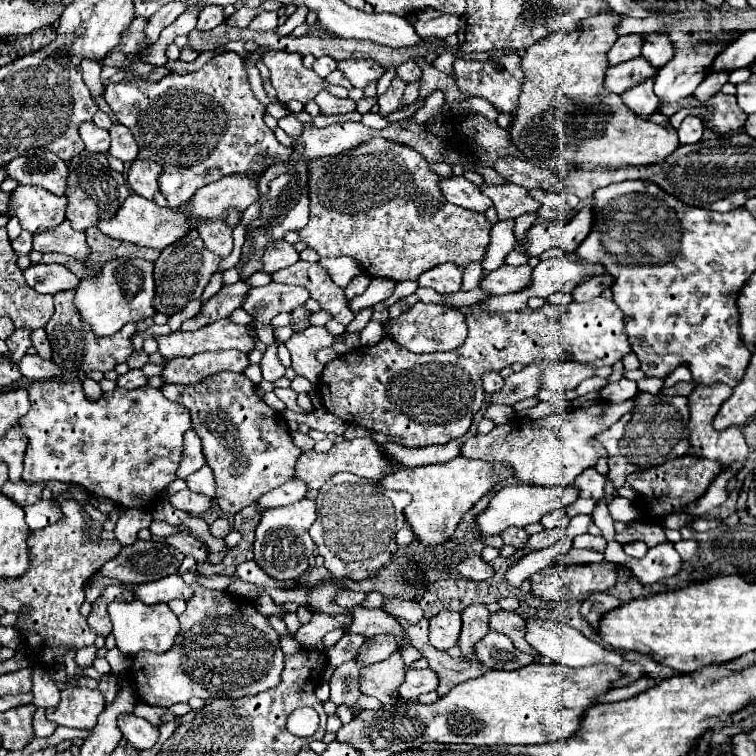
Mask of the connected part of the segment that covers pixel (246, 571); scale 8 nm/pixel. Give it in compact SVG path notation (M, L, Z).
M244 561L242 565L238 565L234 575L240 577L242 581L248 581L248 583L254 583L260 587L282 587L282 589L298 587L296 581L276 581L276 579L268 577L262 569L258 569L258 565L254 561Z

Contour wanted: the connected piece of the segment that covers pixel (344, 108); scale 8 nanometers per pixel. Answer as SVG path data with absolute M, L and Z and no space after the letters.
M328 91L318 93L314 97L314 101L320 105L320 113L324 113L324 115L340 115L340 113L348 113L348 111L356 109L356 101L352 101L350 97L340 99L340 97L330 95Z

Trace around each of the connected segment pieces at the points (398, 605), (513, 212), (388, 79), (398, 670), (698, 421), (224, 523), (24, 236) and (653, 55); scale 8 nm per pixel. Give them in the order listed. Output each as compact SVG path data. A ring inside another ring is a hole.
M386 601L384 611L396 619L406 619L410 625L418 623L422 619L422 609L416 601Z
M506 183L506 185L498 185L498 187L482 185L482 191L494 201L500 221L516 219L522 213L538 213L538 209L540 209L538 201L534 201L528 195L528 191L514 183Z
M395 68L385 71L383 76L377 82L377 92L375 97L379 97L380 95L384 94L387 91L394 77L396 77Z
M392 653L386 661L368 665L360 671L360 681L358 689L364 695L376 697L380 703L390 703L398 699L398 685L402 683L404 677L404 665L398 653Z
M700 385L690 397L688 397L688 407L690 407L690 423L688 423L688 431L690 431L690 455L694 457L706 457L712 461L718 461L722 465L722 471L732 469L732 465L736 465L738 469L744 467L744 461L748 457L748 445L740 433L738 427L730 427L724 433L714 431L712 427L712 419L718 413L720 405L730 397L732 389L726 385Z
M218 517L218 519L210 525L210 533L212 533L214 537L220 537L220 539L224 539L224 537L230 533L230 529L232 529L232 525L230 525L230 521L228 521L226 517Z
M22 231L14 241L12 241L12 249L14 253L20 257L20 255L28 255L32 251L32 233L26 233Z
M648 33L646 35L646 43L642 47L642 55L656 67L660 69L662 65L666 65L670 61L674 53L674 47L672 47L672 41L668 35L664 33Z

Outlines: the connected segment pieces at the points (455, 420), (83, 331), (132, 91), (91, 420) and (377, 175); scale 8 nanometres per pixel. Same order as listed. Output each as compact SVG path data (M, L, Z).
M596 297L586 303L574 301L566 307L566 311L550 303L544 303L542 309L524 307L514 313L486 313L480 307L476 307L466 315L466 323L468 323L468 337L454 351L416 355L400 347L392 337L384 337L378 345L360 347L352 353L340 355L334 361L326 363L320 377L320 383L326 387L324 395L326 409L342 417L350 425L362 425L370 431L382 431L402 447L444 445L450 439L462 437L470 429L474 415L480 411L484 403L484 389L482 389L484 373L500 371L504 367L510 367L514 361L528 365L538 359L584 361L594 365L596 369L612 367L618 359L622 359L626 353L632 351L624 329L622 311L616 307L614 301L604 297Z
M62 291L54 295L56 301L56 311L50 317L50 321L46 323L46 335L52 347L52 361L66 369L66 371L78 371L82 369L86 375L92 371L112 371L118 363L126 363L128 357L132 355L134 347L132 347L132 335L136 333L136 325L128 323L124 325L116 335L110 337L100 337L96 335L90 325L78 315L78 309L74 305L74 291Z
M224 51L214 55L202 69L176 75L170 73L162 81L154 85L140 85L140 81L122 81L122 83L108 83L104 99L110 111L118 117L122 125L126 125L134 139L140 145L140 157L152 157L154 161L164 165L160 175L160 193L168 199L168 205L176 209L184 201L188 201L200 187L218 181L226 175L234 173L262 173L264 167L258 165L254 159L260 153L270 153L274 157L290 157L290 149L278 143L274 131L264 123L266 107L256 101L248 73L244 69L244 59L238 53Z
M72 379L72 381L66 381L66 383L58 383L58 381L34 381L30 387L28 387L28 395L30 395L30 411L20 419L20 427L22 431L26 433L26 437L30 439L28 443L28 449L26 449L26 457L24 457L24 473L22 477L26 479L26 483L42 483L42 481L62 481L62 483L72 483L72 485L78 485L82 487L88 495L94 495L94 497L104 497L104 499L110 499L112 503L116 503L118 507L136 507L136 509L148 509L152 507L160 493L176 479L176 469L178 469L178 461L180 461L180 455L182 455L182 439L184 439L184 433L190 429L190 413L184 405L178 405L178 403L172 403L168 401L160 389L154 389L154 387L142 387L142 389L122 389L122 387L116 387L114 391L110 393L104 393L98 401L88 401L84 397L84 391L82 391L82 383L78 379Z
M374 139L366 145L360 145L358 149L352 149L350 153L340 153L338 157L320 157L310 161L310 223L298 233L300 239L314 249L320 257L354 257L362 271L370 277L384 277L384 279L392 279L392 281L406 281L412 279L416 281L416 277L420 277L424 271L442 265L442 263L456 263L456 265L470 265L470 263L482 263L486 257L486 247L490 243L490 229L492 225L486 221L486 217L482 213L470 213L466 209L458 209L456 205L450 205L446 201L446 197L442 195L440 189L440 177L432 171L430 165L426 165L426 159L418 153L414 153L414 149L406 149L404 145L392 145L392 141L382 141L382 139Z

